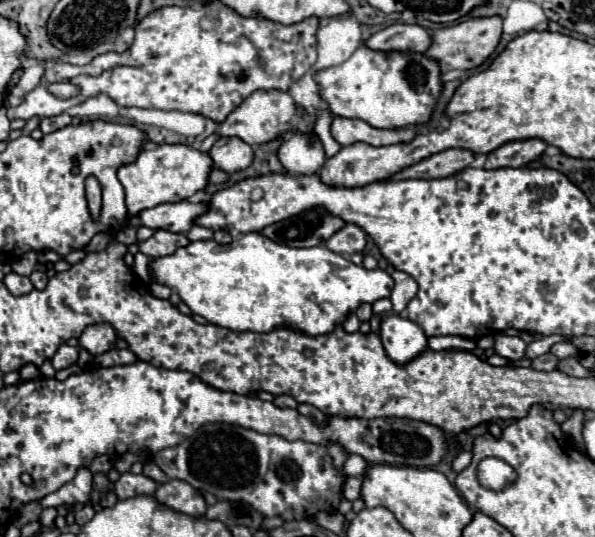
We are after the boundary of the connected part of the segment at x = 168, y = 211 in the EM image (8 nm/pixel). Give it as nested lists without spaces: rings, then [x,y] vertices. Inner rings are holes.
[[[188,200],[174,204],[160,204],[156,208],[144,210],[136,216],[130,216],[132,226],[148,226],[152,230],[170,230],[170,232],[188,232],[194,224],[194,218],[206,210],[206,204],[192,204]]]

